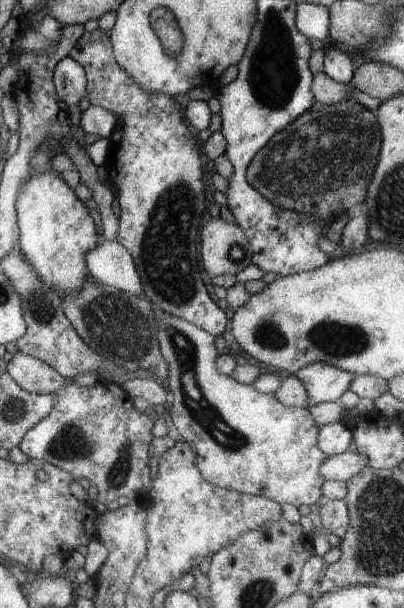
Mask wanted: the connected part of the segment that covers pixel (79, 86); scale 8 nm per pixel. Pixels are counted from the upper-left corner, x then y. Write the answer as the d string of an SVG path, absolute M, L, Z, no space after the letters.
M66 56L54 67L53 82L66 105L78 105L87 92L87 75L83 65Z

